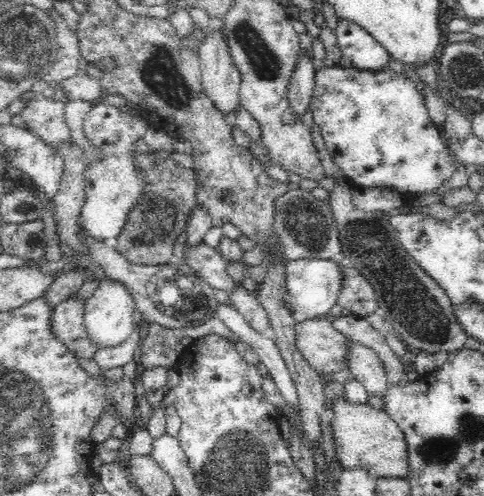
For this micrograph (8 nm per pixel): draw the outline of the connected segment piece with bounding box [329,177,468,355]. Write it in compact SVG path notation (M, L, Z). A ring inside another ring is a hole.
M340 177L337 179L336 188L329 194L329 202L342 243L341 260L345 261L348 266L358 269L369 280L377 294L379 312L387 324L394 329L398 338L404 341L404 344L432 355L442 350L452 353L463 349L468 336L455 320L452 303L445 290L440 288L440 285L408 254L399 241L397 231L390 224L388 216L378 218L375 212L364 211L362 207L356 206L352 202L351 190L348 180Z

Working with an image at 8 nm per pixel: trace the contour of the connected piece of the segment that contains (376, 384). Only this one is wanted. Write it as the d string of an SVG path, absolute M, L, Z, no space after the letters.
M362 344L349 348L349 367L352 377L365 386L370 395L384 396L388 383L384 366L378 354Z

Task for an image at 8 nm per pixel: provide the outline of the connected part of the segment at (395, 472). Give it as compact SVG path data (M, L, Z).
M343 398L334 400L330 420L336 458L343 468L363 468L377 479L406 479L409 472L408 448L399 426L384 409L377 410L368 403L350 403Z

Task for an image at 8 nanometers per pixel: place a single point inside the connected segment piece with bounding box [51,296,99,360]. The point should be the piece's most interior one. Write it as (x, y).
(68, 317)

